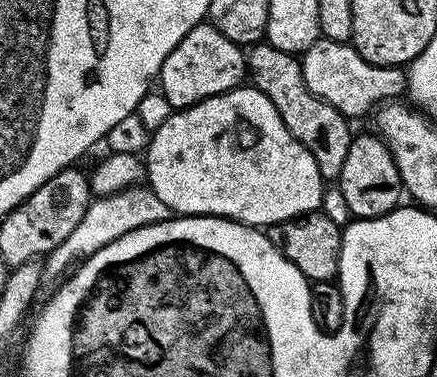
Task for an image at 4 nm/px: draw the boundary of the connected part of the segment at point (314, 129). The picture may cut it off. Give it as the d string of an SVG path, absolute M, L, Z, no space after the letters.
M260 42L247 53L246 64L250 69L250 80L252 76L251 83L265 92L270 102L274 102L292 137L308 147L325 181L335 181L342 170L342 162L346 162L346 150L350 150L354 135L353 129L348 129L349 117L343 116L325 100L318 100L308 89L300 60L295 55L278 50L267 42Z

